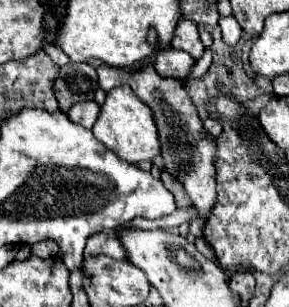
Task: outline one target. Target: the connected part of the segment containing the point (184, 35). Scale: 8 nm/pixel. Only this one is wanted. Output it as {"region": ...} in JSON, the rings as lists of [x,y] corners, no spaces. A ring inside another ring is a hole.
{"region":[[[188,19],[180,21],[180,25],[176,27],[176,33],[174,33],[174,39],[172,39],[172,47],[190,53],[194,61],[198,61],[202,57],[204,45],[202,45],[202,41],[198,37],[198,29],[192,21],[188,21]]]}

